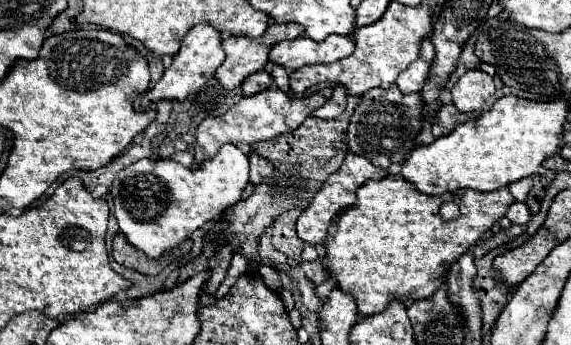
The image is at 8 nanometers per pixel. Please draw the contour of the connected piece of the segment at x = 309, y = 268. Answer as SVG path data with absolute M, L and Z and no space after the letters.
M302 261L300 263L300 267L302 267L302 271L304 271L304 275L314 283L314 285L320 285L324 279L326 279L326 271L324 271L324 267L318 263L318 261Z

